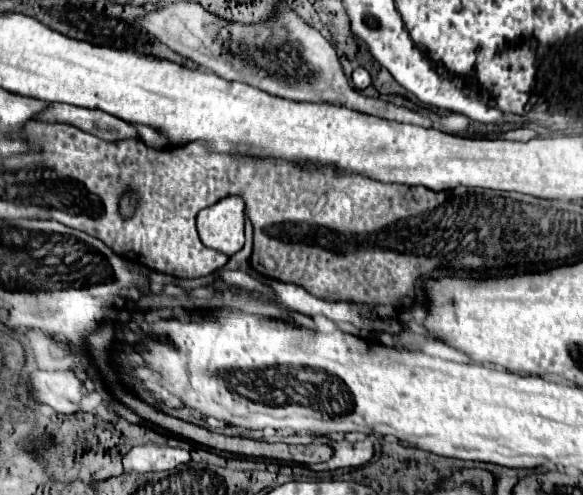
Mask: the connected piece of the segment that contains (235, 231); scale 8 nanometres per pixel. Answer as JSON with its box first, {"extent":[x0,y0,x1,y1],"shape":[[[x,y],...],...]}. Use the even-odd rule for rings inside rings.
{"extent":[198,198,244,258],"shape":[[[224,198],[218,204],[200,210],[198,234],[208,248],[228,258],[244,246],[244,202],[242,198]]]}

